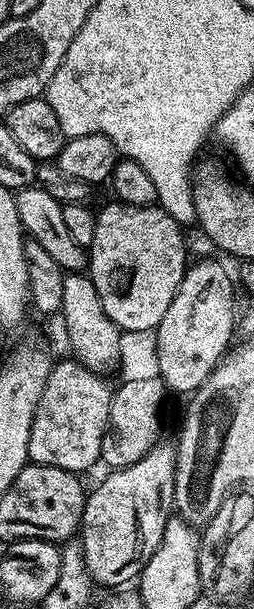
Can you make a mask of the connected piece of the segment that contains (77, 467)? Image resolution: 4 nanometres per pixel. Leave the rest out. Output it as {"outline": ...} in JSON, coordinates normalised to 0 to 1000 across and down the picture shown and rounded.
{"outline":[[[268,589],[220,591],[201,603],[201,614],[177,629],[177,642],[161,642],[161,662],[146,662],[146,675],[130,681],[130,701],[114,708],[114,741],[106,754],[118,762],[177,767],[240,767],[299,780],[327,780],[398,757],[406,716],[437,680],[441,634],[421,634],[394,614],[331,603],[319,594]]]}

